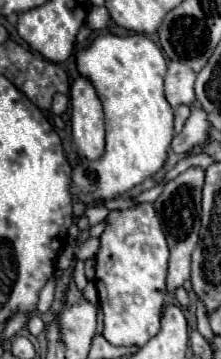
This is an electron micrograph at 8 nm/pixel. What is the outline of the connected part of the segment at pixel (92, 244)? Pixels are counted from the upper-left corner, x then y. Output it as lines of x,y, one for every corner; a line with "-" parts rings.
89,238
87,242
83,242
75,252
75,257
78,260
87,260
91,256
95,256
99,250
99,238

